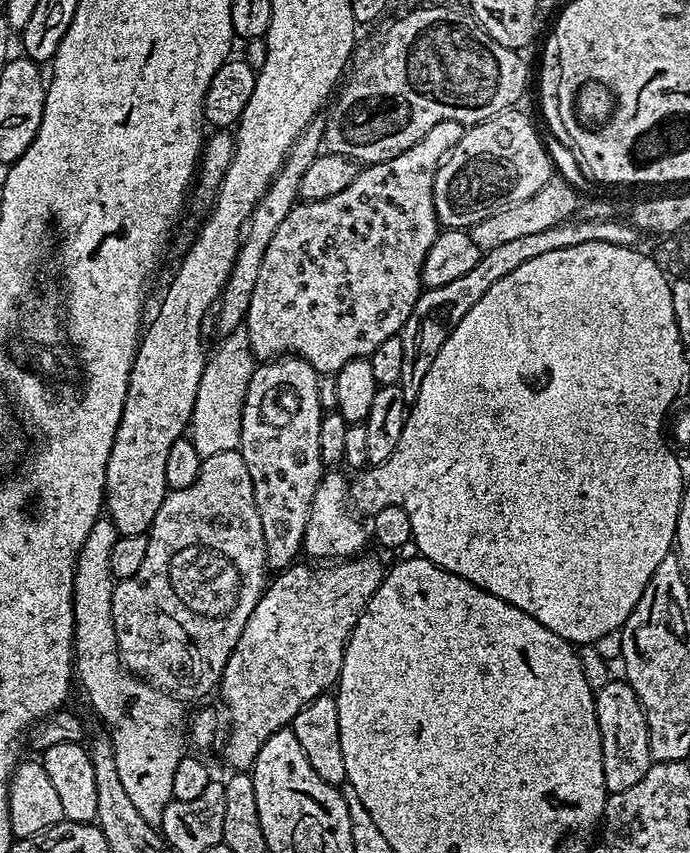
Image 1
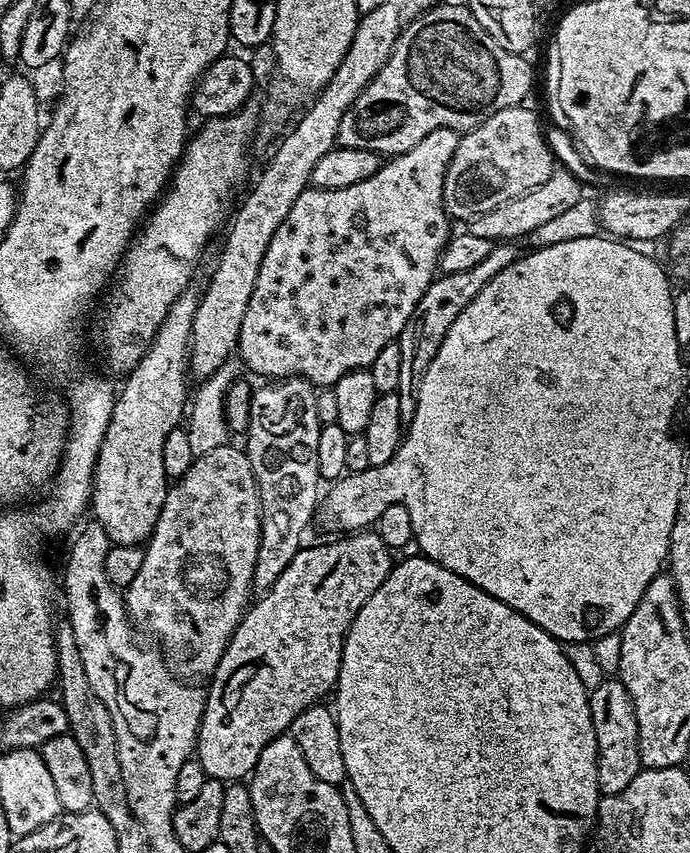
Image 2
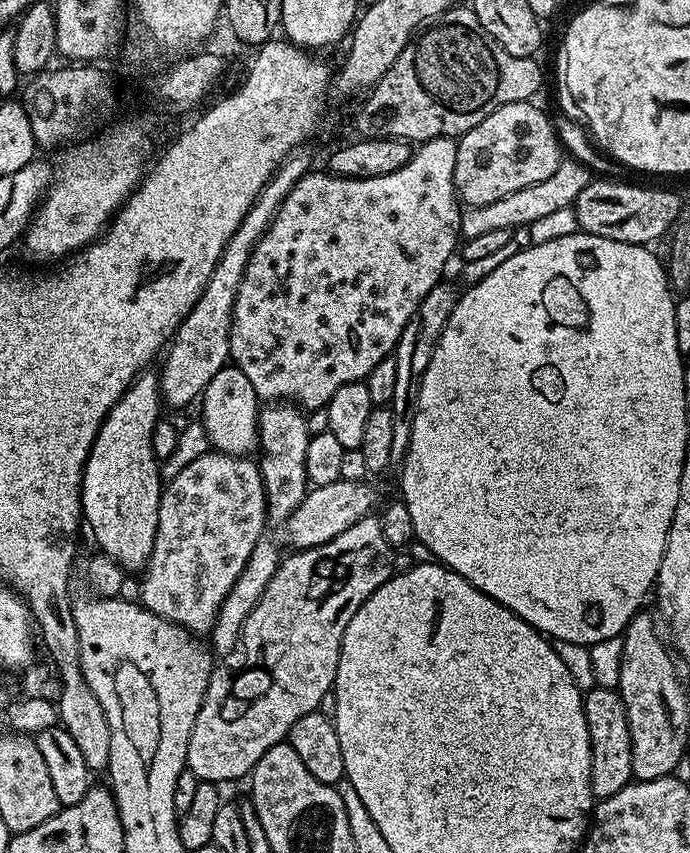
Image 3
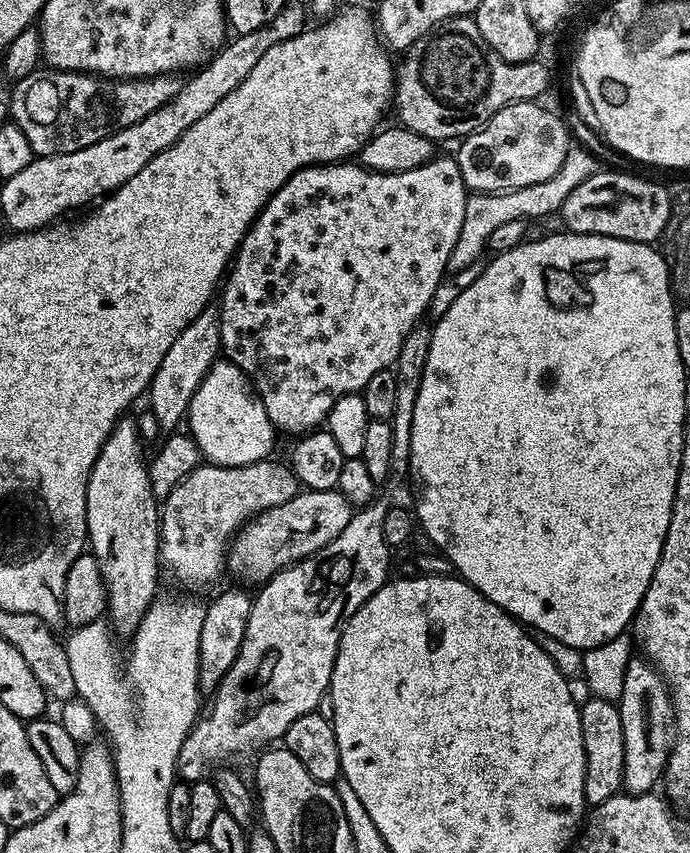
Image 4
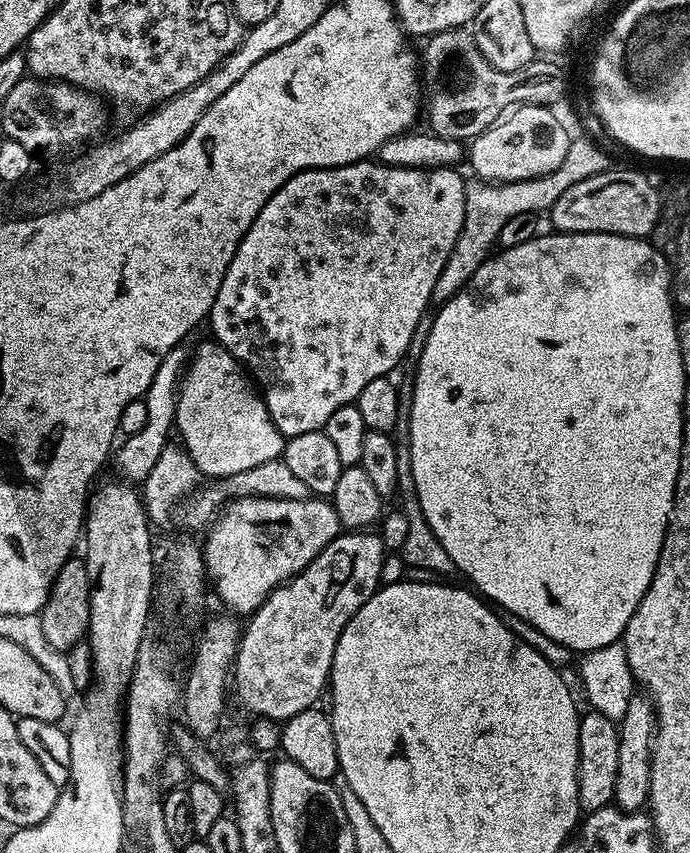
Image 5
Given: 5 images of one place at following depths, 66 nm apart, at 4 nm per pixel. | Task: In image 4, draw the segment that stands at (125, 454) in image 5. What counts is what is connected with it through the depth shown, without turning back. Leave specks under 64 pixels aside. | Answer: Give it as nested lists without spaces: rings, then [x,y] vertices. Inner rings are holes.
[[[206,310],[194,316],[186,330],[176,333],[174,346],[166,350],[166,358],[162,358],[162,366],[158,366],[146,393],[146,400],[152,403],[150,411],[156,416],[161,429],[172,430],[168,428],[174,427],[179,420],[181,423],[187,417],[194,390],[198,390],[202,378],[216,363],[221,352],[220,317],[215,311]]]

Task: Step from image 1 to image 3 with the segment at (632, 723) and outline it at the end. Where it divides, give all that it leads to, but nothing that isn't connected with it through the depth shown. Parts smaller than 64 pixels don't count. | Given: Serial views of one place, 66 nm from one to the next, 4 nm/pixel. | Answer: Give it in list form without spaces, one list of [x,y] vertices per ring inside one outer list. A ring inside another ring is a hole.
[[[591,688],[583,693],[586,726],[590,730],[590,786],[593,797],[597,801],[610,798],[610,794],[618,794],[627,784],[632,783],[632,747],[630,746],[630,726],[626,722],[626,706],[622,702],[619,691],[615,688]]]

